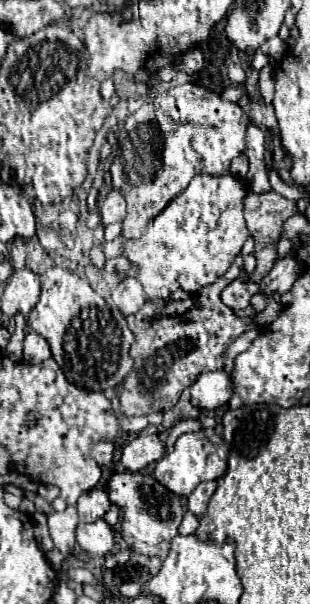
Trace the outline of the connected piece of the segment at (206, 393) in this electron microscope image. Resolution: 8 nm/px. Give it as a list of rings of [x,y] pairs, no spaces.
[[[226,370],[204,372],[190,386],[190,400],[196,408],[214,410],[218,406],[228,404],[232,392],[234,392],[234,382]]]

